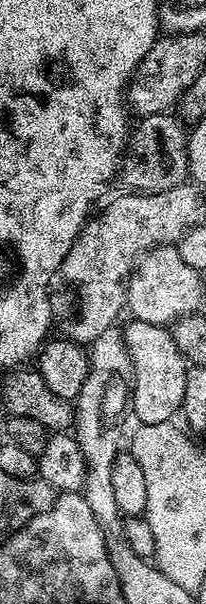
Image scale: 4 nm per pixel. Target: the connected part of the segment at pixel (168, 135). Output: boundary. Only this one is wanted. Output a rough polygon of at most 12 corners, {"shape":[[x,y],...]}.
{"shape":[[174,114],[134,124],[118,182],[140,195],[186,184],[188,128]]}

